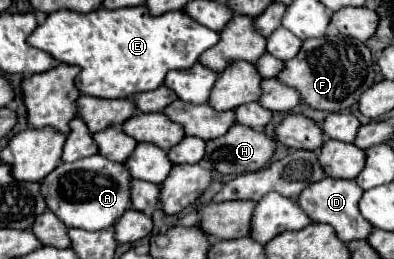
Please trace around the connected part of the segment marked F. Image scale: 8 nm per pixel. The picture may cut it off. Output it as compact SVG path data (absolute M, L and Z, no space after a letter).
M312 38L304 40L302 50L296 58L288 60L284 70L278 74L278 80L296 88L306 104L316 110L342 112L358 102L358 98L376 82L378 64L370 48L354 38Z

